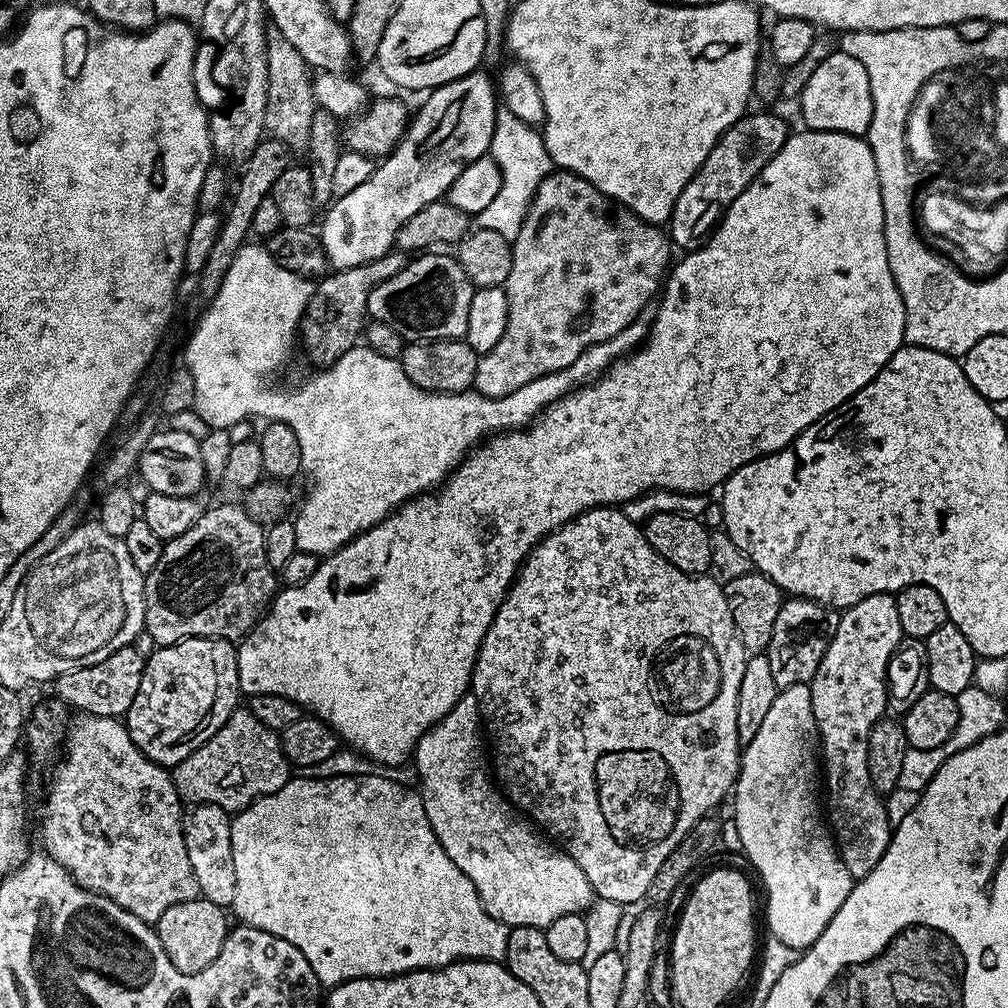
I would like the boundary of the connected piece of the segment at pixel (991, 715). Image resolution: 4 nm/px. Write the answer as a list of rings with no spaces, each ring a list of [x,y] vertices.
[[[973,684],[967,687],[962,694],[956,696],[960,718],[958,726],[955,727],[954,733],[941,746],[935,747],[934,750],[918,750],[909,748],[906,752],[905,761],[902,764],[902,775],[899,779],[900,788],[903,791],[923,793],[924,788],[933,780],[934,774],[941,769],[941,766],[956,753],[981,741],[982,738],[992,736],[1007,723],[1006,708],[1004,700],[1001,697],[994,696],[986,690]]]

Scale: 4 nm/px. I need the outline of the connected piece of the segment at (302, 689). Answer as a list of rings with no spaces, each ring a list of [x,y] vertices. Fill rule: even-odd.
[[[793,131],[789,135],[788,141],[782,146],[782,150],[778,150],[778,154],[774,154],[774,158],[770,158],[770,162],[756,175],[754,182],[750,182],[750,186],[746,186],[746,190],[742,190],[742,194],[738,194],[738,198],[734,198],[734,202],[729,206],[727,212],[724,213],[723,218],[720,219],[719,224],[716,225],[707,241],[701,244],[699,248],[681,255],[684,257],[680,261],[677,259],[671,265],[670,271],[667,273],[666,279],[662,284],[662,295],[659,297],[659,300],[661,299],[660,305],[658,305],[659,300],[655,305],[655,308],[657,307],[656,321],[653,322],[652,328],[650,324],[646,332],[646,339],[635,351],[621,359],[612,361],[600,373],[597,379],[583,386],[577,386],[565,396],[557,398],[553,404],[549,404],[539,416],[535,417],[531,424],[522,428],[513,428],[507,432],[497,432],[487,437],[487,439],[477,444],[464,457],[464,461],[458,467],[453,468],[451,476],[439,488],[415,496],[413,500],[406,501],[395,512],[391,512],[382,522],[378,522],[370,530],[358,534],[351,542],[343,544],[337,552],[332,552],[329,556],[323,557],[318,570],[314,570],[314,574],[310,574],[310,578],[306,578],[306,582],[281,587],[277,591],[272,603],[269,604],[267,612],[261,616],[251,632],[243,640],[239,641],[236,652],[238,678],[240,679],[241,689],[255,690],[262,694],[278,694],[282,698],[290,698],[296,704],[299,704],[305,713],[314,715],[319,720],[327,722],[349,749],[368,757],[376,766],[385,764],[386,767],[392,768],[395,764],[406,763],[407,760],[409,763],[410,757],[415,753],[417,742],[439,720],[446,718],[446,714],[450,714],[450,710],[454,710],[458,698],[462,698],[469,691],[472,682],[472,671],[476,665],[476,655],[486,638],[486,630],[490,630],[492,619],[496,616],[496,611],[499,610],[500,603],[504,600],[505,594],[512,587],[512,581],[516,579],[516,573],[520,571],[521,564],[527,560],[532,552],[532,548],[536,544],[539,544],[541,540],[545,540],[551,532],[558,530],[563,524],[570,522],[578,514],[582,514],[591,508],[623,506],[630,500],[637,500],[639,496],[645,496],[646,493],[657,490],[662,492],[687,492],[689,494],[711,493],[711,488],[719,489],[724,481],[729,480],[743,464],[759,460],[761,456],[768,456],[772,452],[782,450],[787,444],[792,444],[794,438],[798,438],[798,434],[805,432],[814,422],[818,422],[823,416],[830,414],[835,408],[845,404],[851,396],[858,394],[858,390],[865,388],[884,369],[886,362],[890,362],[890,358],[905,343],[904,327],[906,326],[906,310],[902,306],[902,294],[898,294],[898,286],[894,282],[894,274],[890,274],[890,262],[886,254],[886,234],[884,233],[884,215],[882,214],[880,183],[878,182],[878,166],[874,166],[874,154],[870,150],[867,139],[851,136],[845,132],[803,131]]]

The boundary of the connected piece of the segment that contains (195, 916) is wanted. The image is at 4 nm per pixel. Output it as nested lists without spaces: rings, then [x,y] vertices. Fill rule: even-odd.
[[[203,898],[178,902],[162,914],[154,925],[158,938],[162,942],[162,950],[174,962],[182,974],[198,974],[198,970],[206,970],[214,958],[222,950],[222,942],[226,942],[230,931],[230,916],[225,909],[214,906],[214,902]]]

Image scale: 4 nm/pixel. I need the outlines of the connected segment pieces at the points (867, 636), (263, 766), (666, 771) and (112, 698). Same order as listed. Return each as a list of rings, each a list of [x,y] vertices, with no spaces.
[[[879,592],[852,608],[840,612],[840,621],[830,638],[830,646],[826,646],[826,654],[822,654],[822,662],[818,662],[818,670],[814,674],[810,690],[810,706],[814,706],[814,722],[818,748],[822,753],[822,780],[828,783],[828,804],[826,800],[826,820],[836,842],[836,851],[840,860],[850,870],[853,878],[870,874],[878,862],[882,862],[882,854],[886,854],[888,844],[892,841],[893,821],[888,821],[888,808],[884,805],[885,797],[874,790],[870,782],[868,769],[868,739],[870,730],[877,722],[885,719],[888,712],[888,679],[886,670],[890,662],[890,654],[898,646],[902,638],[898,622],[898,606],[896,597],[891,592]]]
[[[238,706],[210,739],[174,765],[170,775],[185,805],[217,804],[235,814],[249,808],[258,798],[282,790],[290,779],[290,765],[278,733],[262,726],[249,708]]]
[[[607,752],[596,763],[596,789],[602,818],[619,844],[647,846],[664,840],[676,828],[680,795],[667,762],[657,752]]]
[[[129,646],[122,650],[114,650],[110,658],[102,658],[102,662],[94,662],[94,666],[82,666],[72,672],[67,672],[56,677],[54,687],[56,692],[72,708],[77,708],[77,713],[90,716],[115,716],[117,718],[127,717],[130,706],[134,702],[134,694],[138,694],[138,686],[142,683],[144,673],[145,653],[139,652],[139,647]]]

